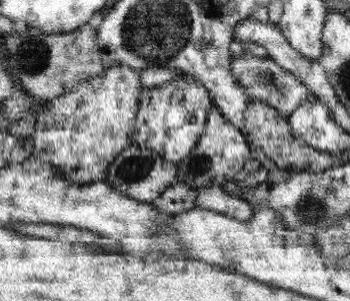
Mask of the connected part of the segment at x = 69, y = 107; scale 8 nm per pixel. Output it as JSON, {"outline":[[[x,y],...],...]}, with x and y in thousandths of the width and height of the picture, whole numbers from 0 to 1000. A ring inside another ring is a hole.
{"outline":[[[366,216],[294,229],[251,272],[217,282],[206,306],[160,322],[106,385],[89,512],[177,561],[211,615],[300,601],[326,522],[380,478],[366,458],[414,296],[400,243]]]}

